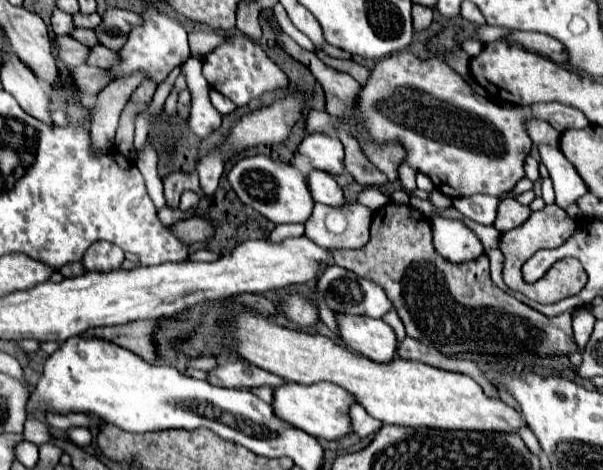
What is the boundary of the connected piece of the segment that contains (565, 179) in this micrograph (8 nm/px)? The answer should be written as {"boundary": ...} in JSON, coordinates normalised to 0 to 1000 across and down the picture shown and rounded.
{"boundary":[[[894,306],[897,345],[907,353],[917,400],[920,400],[920,434],[934,447],[940,447],[947,434],[954,434],[957,421],[964,421],[973,400],[957,362],[937,340],[934,323],[927,315],[910,315],[910,306]]]}

